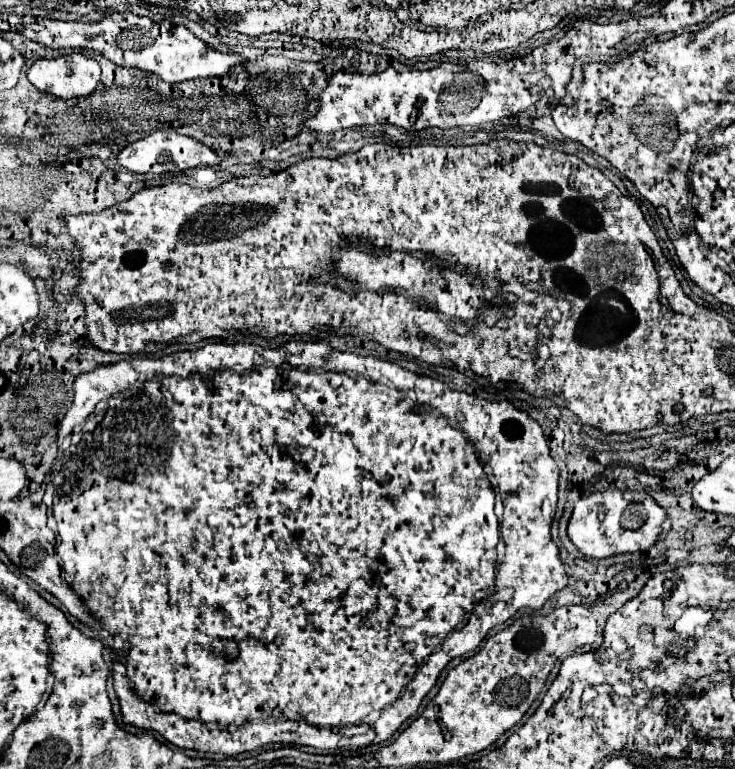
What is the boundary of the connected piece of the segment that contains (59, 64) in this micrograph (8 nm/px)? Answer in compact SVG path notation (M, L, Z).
M82 53L38 59L28 69L28 79L40 91L62 99L86 97L100 81L100 63Z

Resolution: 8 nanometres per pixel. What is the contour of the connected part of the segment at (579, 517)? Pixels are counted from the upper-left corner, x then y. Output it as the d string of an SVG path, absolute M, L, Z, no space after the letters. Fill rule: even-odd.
M606 489L582 497L572 511L568 523L570 541L588 557L604 559L616 553L634 553L648 551L656 545L658 535L662 533L662 523L668 519L666 511L648 495L638 493L638 501L632 501L626 491Z

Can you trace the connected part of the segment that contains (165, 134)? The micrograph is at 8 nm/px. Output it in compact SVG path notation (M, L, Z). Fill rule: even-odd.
M156 131L140 141L134 141L130 145L126 145L120 155L118 161L134 171L134 173L152 173L152 175L160 175L160 173L170 173L170 171L184 171L190 167L200 167L200 165L218 165L220 157L214 149L210 149L208 145L192 139L192 137L184 137L178 135L174 131Z

